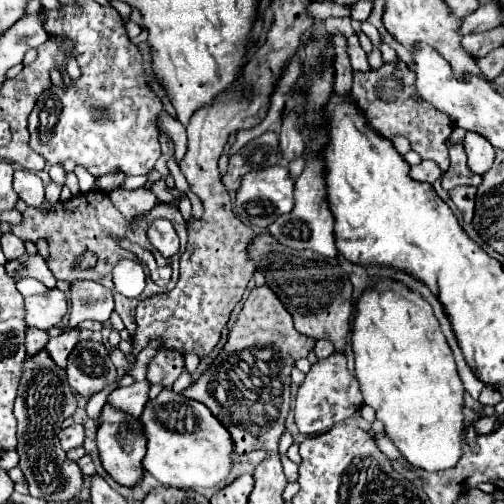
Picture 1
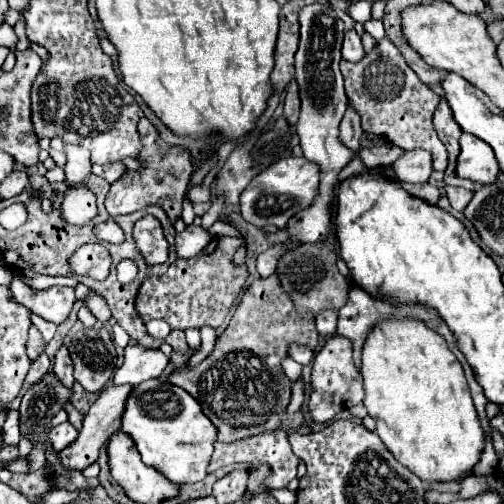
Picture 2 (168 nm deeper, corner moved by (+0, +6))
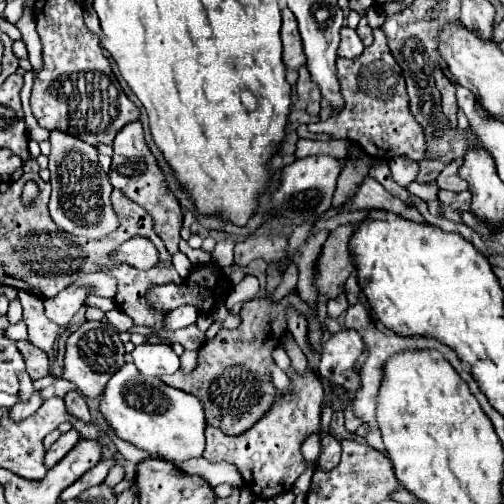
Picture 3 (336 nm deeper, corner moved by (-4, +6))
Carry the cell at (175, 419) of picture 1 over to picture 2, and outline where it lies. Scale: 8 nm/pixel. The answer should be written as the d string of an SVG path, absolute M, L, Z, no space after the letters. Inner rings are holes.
M146 380L134 386L126 402L122 430L134 438L142 460L174 484L194 484L208 474L218 432L204 416L202 406L186 390L158 380Z

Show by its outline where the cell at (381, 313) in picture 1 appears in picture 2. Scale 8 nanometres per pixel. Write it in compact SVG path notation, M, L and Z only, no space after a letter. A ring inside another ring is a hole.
M418 318L380 320L364 342L360 376L366 392L364 406L376 420L376 434L398 462L426 482L452 482L474 468L484 448L484 430L478 422L458 358L452 354L446 340L428 328L426 322Z

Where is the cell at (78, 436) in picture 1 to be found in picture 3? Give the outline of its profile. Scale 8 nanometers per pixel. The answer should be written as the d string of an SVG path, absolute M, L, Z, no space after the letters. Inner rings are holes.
M72 428L70 432L66 432L66 434L62 434L48 450L46 450L46 456L44 456L44 464L46 464L46 468L52 468L52 466L56 466L76 444L78 444L78 440L80 440L80 436L78 436L78 432Z

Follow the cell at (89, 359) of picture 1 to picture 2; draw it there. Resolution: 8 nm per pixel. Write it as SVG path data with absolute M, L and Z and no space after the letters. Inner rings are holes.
M98 328L96 338L72 340L68 346L74 362L74 378L86 392L100 392L106 388L116 372L116 346L108 330Z

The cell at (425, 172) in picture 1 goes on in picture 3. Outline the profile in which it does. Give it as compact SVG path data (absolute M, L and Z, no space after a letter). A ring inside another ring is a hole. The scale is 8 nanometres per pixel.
M398 156L394 160L388 160L392 178L396 184L400 186L408 186L410 182L414 182L416 174L418 174L418 162L406 158L406 156Z

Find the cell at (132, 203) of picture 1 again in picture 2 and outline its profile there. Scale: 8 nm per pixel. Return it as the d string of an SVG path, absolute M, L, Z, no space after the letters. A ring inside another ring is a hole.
M146 116L140 120L138 132L142 134L142 142L144 142L144 148L138 154L138 158L142 160L142 172L126 172L120 180L116 180L110 186L110 192L106 196L106 210L110 212L110 216L118 216L118 214L136 212L150 204L158 204L168 212L170 220L176 222L176 218L182 212L182 200L184 200L190 176L194 172L190 152L184 148L166 148L166 150L158 148L154 144L158 138L158 128Z

